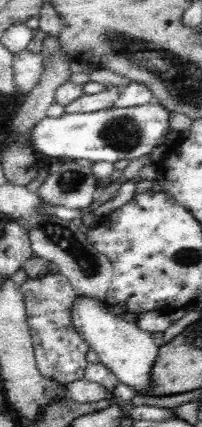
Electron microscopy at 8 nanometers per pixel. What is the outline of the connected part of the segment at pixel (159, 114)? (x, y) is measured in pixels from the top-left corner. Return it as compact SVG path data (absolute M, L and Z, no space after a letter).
M150 102L142 106L114 106L83 114L65 113L60 118L47 117L28 131L32 142L30 149L44 152L46 156L64 156L65 160L74 162L79 159L92 163L115 163L123 159L130 162L163 144L165 135L171 130L170 114L164 106Z

